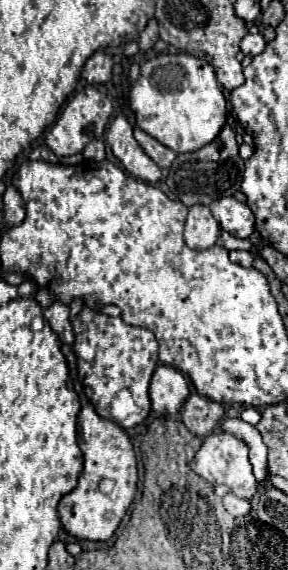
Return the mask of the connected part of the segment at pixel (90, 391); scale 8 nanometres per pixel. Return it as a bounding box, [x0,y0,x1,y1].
[71,306,159,420]

